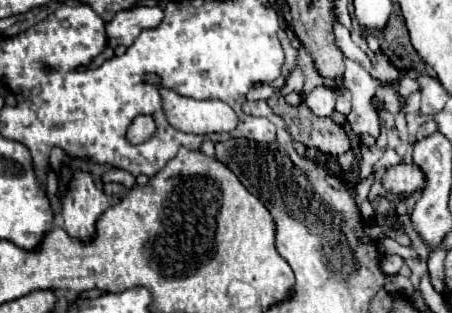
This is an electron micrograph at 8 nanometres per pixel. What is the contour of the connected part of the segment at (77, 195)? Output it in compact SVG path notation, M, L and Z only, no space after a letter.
M74 172L62 204L64 230L80 240L92 240L98 216L108 208L108 198L94 184L90 172Z

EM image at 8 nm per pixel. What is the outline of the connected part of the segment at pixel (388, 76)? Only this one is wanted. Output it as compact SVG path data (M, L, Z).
M382 52L376 58L378 58L378 64L372 68L372 76L378 80L392 80L394 82L398 78L398 70L390 64L390 60Z

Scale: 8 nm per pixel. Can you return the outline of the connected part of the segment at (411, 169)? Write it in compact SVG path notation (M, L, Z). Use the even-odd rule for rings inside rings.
M396 164L392 168L388 168L384 182L382 182L390 192L406 198L416 190L424 188L424 174L416 164Z

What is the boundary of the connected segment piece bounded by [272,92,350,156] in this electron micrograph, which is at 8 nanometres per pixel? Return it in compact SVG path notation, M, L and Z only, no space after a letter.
M276 92L272 96L272 106L276 106L276 114L280 114L286 120L286 126L294 140L306 144L308 148L318 148L326 154L340 156L350 150L350 140L340 124L336 124L332 118L320 118L312 114L312 110L306 104L300 106L286 106L282 110L280 104L284 96Z

